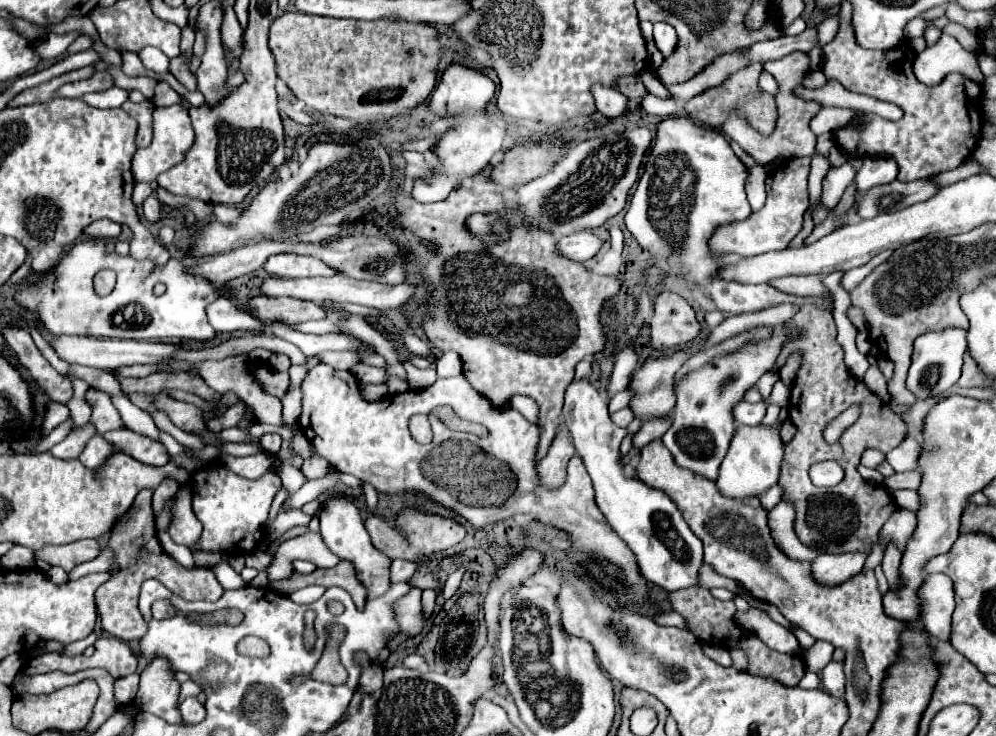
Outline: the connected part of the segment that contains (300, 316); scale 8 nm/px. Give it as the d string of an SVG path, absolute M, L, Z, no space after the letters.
M257 295L247 301L251 313L261 319L281 321L281 323L303 323L311 319L325 319L325 309L315 305L313 301L301 301L291 297L267 297Z

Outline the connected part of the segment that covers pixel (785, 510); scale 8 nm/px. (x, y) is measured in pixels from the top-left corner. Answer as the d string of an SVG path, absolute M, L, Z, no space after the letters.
M781 501L769 511L769 527L779 543L779 549L783 549L789 557L797 561L813 561L819 555L817 549L799 541L795 533L795 505L791 505L791 501Z

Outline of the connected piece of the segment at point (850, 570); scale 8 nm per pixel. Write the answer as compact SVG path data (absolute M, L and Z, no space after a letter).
M825 553L813 561L813 577L827 585L837 585L843 579L853 577L865 565L867 553Z

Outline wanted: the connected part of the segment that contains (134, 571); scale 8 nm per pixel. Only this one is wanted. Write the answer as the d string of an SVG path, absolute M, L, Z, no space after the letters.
M141 489L133 501L133 507L117 521L117 527L113 527L111 537L107 541L107 547L115 553L109 571L111 579L99 585L95 593L97 613L101 615L103 629L123 641L141 639L143 633L147 633L147 621L137 607L139 589L145 579L159 579L165 587L171 587L171 591L177 597L183 597L185 601L217 601L224 593L211 567L187 569L165 553L165 549L157 539L151 497L153 497L151 489Z

